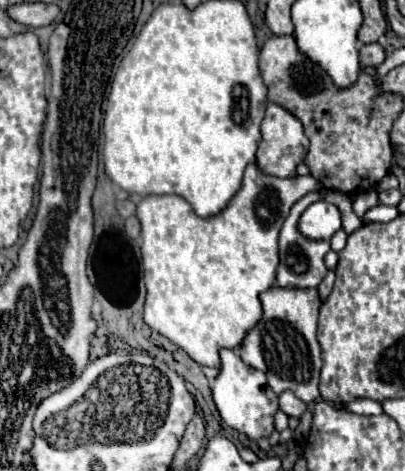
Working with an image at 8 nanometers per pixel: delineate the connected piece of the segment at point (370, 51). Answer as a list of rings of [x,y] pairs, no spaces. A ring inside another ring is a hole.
[[[364,44],[360,48],[360,62],[362,62],[362,66],[376,68],[376,66],[380,66],[384,62],[384,58],[386,58],[386,54],[384,54],[384,48],[380,44]]]

